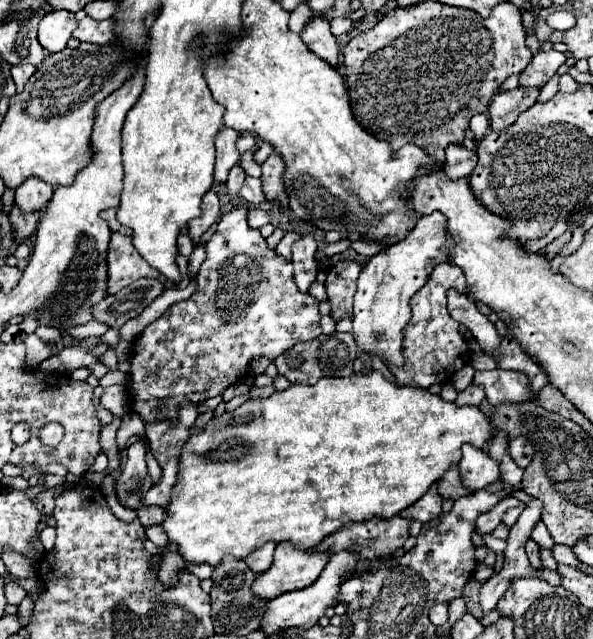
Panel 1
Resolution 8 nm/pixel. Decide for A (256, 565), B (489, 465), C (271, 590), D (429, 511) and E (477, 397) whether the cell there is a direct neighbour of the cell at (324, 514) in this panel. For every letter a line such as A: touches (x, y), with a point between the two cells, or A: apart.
A: touches (260, 547)
B: touches (470, 445)
C: touches (293, 545)
D: touches (418, 499)
E: touches (465, 405)

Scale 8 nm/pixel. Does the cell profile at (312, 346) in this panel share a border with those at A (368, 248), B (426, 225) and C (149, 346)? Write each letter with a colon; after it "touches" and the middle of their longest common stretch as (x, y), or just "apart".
A: apart
B: touches (355, 340)
C: touches (297, 343)

